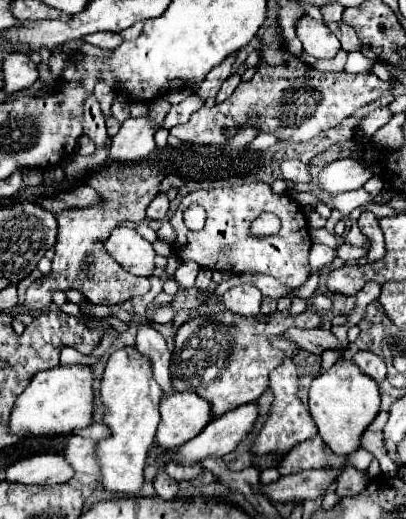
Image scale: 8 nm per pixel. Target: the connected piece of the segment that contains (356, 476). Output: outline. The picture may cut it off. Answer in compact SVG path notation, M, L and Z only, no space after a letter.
M348 465L336 479L336 495L338 497L356 495L360 493L360 489L364 489L364 485L366 485L366 473Z

